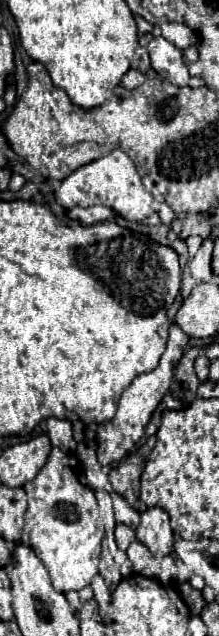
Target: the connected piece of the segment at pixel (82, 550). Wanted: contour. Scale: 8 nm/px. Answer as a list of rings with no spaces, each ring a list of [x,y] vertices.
[[[53,448],[37,478],[23,486],[29,496],[29,506],[25,512],[21,544],[37,554],[49,572],[53,588],[61,594],[71,590],[79,592],[91,584],[97,574],[103,538],[103,516],[79,462],[75,455]]]

